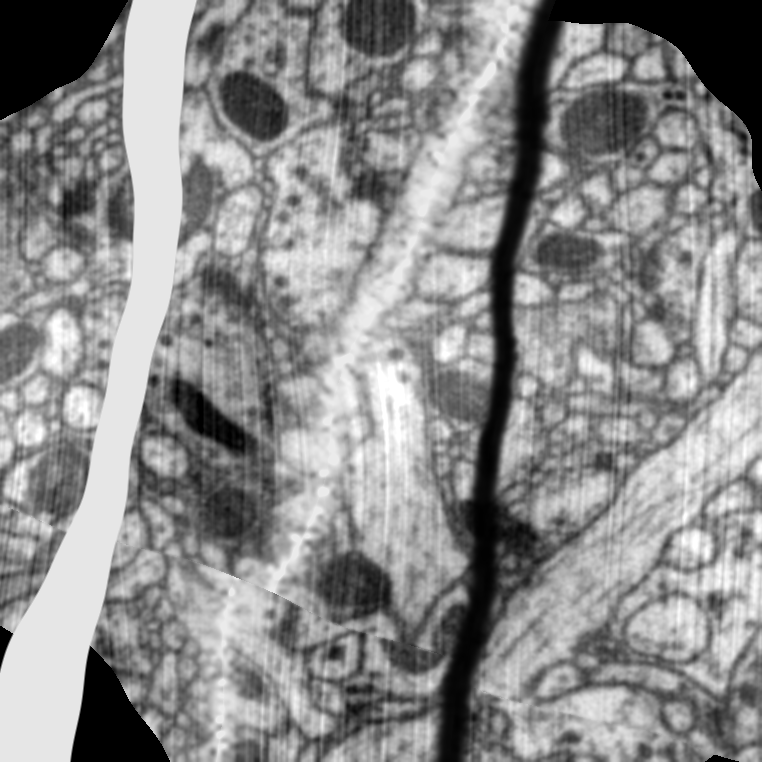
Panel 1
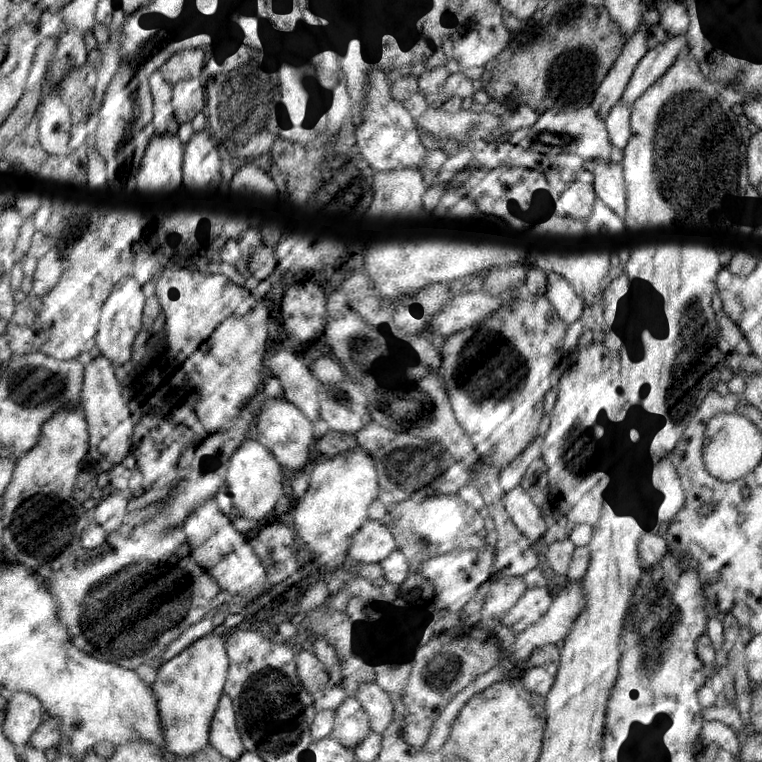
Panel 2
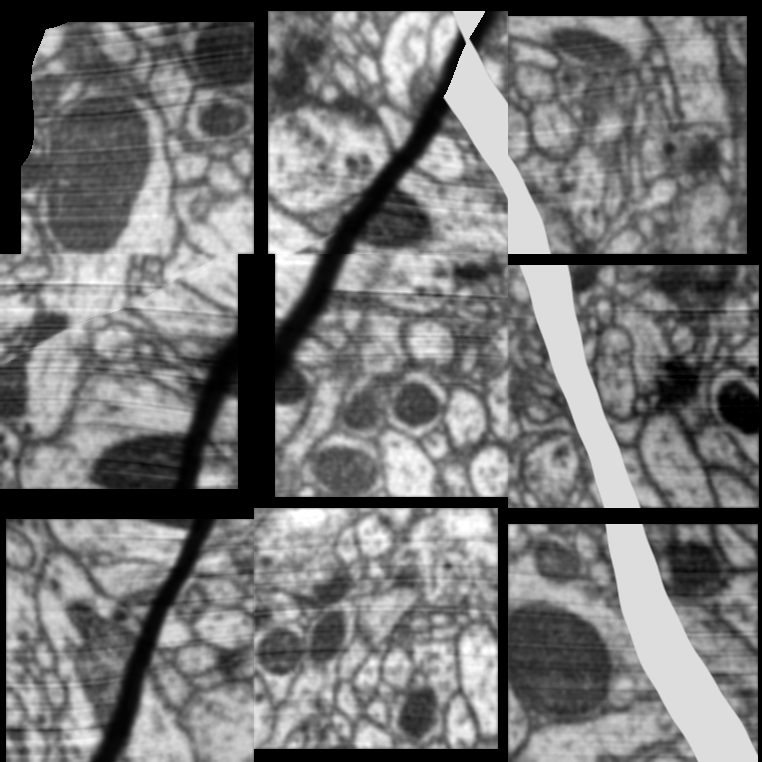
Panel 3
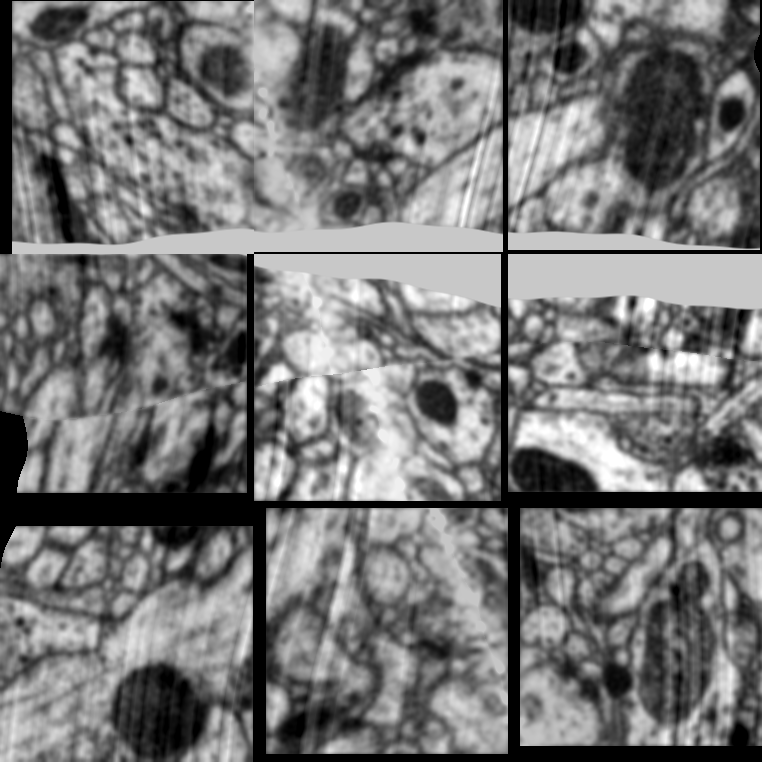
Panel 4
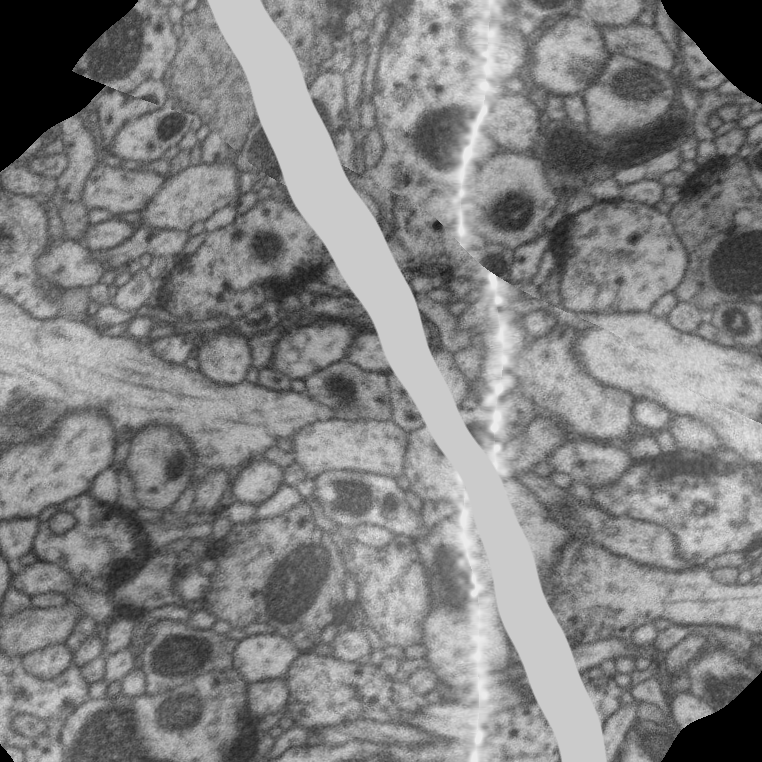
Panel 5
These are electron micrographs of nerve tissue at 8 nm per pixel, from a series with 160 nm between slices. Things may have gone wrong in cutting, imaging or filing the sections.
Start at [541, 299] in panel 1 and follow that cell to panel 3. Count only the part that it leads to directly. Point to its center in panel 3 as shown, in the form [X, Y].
[372, 538]

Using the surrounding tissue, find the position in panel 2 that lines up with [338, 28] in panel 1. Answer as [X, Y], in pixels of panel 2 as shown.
[29, 494]

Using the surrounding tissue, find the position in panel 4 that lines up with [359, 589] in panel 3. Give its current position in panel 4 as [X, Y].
[410, 642]

